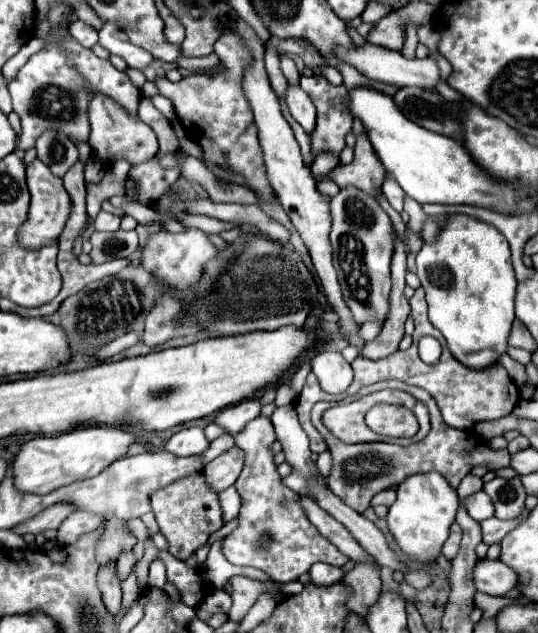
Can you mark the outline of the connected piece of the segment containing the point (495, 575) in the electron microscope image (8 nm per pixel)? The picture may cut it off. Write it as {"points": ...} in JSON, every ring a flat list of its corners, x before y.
{"points":[[481,559,475,567,475,583,477,591,483,591,487,595,507,595,517,587,517,573,499,559]]}

